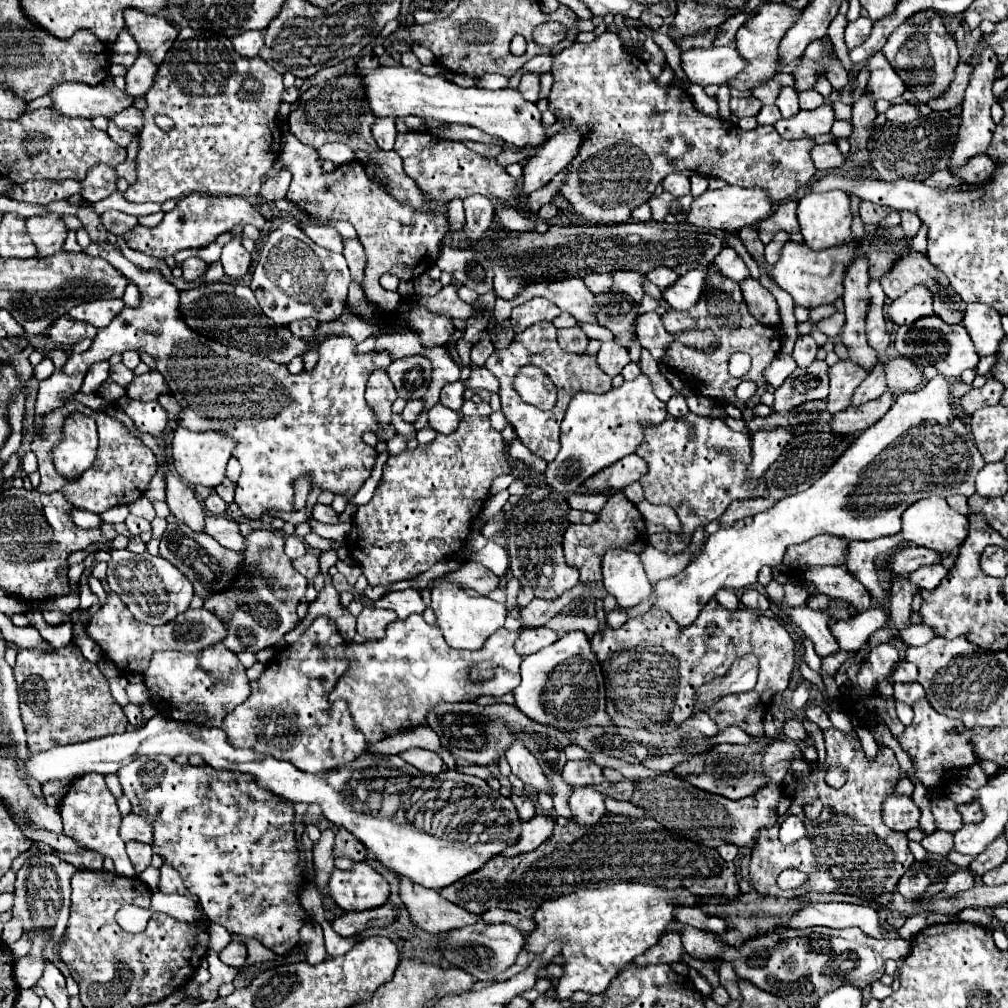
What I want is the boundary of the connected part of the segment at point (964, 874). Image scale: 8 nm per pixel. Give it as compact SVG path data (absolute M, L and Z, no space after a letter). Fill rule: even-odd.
M956 870L948 878L946 888L942 892L948 894L948 896L956 896L956 894L960 894L960 892L972 888L972 886L974 886L974 874L970 874L970 870Z

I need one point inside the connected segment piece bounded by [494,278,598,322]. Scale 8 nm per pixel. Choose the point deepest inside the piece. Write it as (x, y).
(570, 295)

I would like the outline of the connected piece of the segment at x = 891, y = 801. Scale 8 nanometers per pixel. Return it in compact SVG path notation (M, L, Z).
M888 796L882 806L884 824L894 832L908 832L918 826L920 810L908 796Z

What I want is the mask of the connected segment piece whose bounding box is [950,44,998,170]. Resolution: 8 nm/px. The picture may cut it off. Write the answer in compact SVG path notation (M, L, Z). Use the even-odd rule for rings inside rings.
M976 44L974 48L974 54L978 54L982 58L980 64L974 66L974 74L972 74L972 80L966 88L966 98L962 102L962 114L960 114L960 132L958 132L958 142L954 144L954 154L950 156L950 168L958 170L962 168L970 158L978 156L978 154L986 154L986 148L992 140L992 134L994 134L994 120L990 118L990 106L994 104L994 94L992 94L992 82L996 80L994 78L994 72L998 68L998 60L994 56L994 52L990 48L980 48Z

